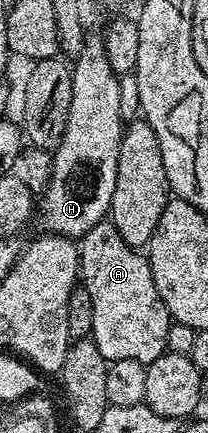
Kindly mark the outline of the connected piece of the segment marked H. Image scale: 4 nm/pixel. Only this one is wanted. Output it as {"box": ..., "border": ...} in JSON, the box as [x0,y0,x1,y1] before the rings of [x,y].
{"box":[38,35,125,238],"border":[[[85,35],[82,50],[70,67],[70,114],[60,145],[52,152],[52,173],[38,200],[38,220],[40,216],[45,233],[79,238],[98,226],[112,211],[120,140],[125,125],[120,114],[120,77],[106,59],[103,35]]]}

